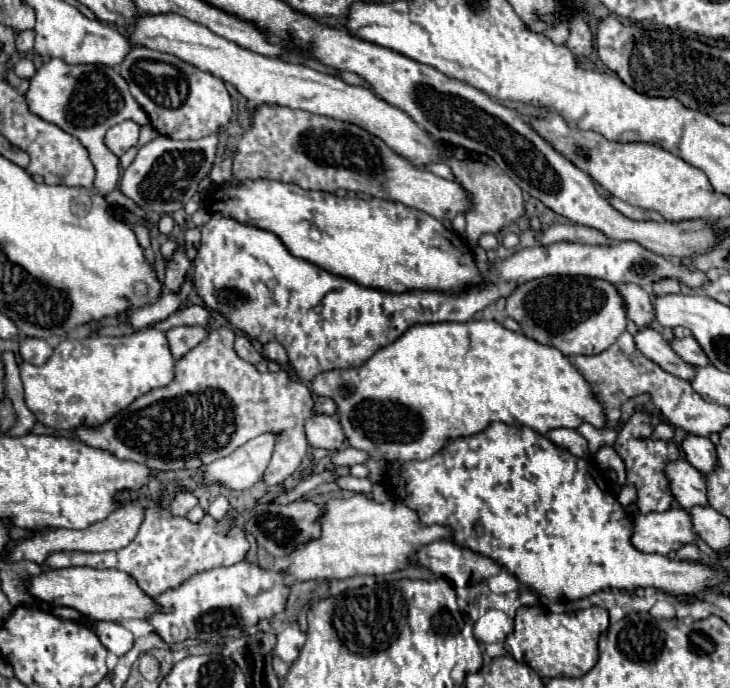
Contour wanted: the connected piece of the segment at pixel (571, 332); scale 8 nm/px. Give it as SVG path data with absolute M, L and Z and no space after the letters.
M548 275L518 285L506 301L506 313L520 323L524 335L552 345L564 355L596 355L626 331L628 315L620 291L604 279Z

